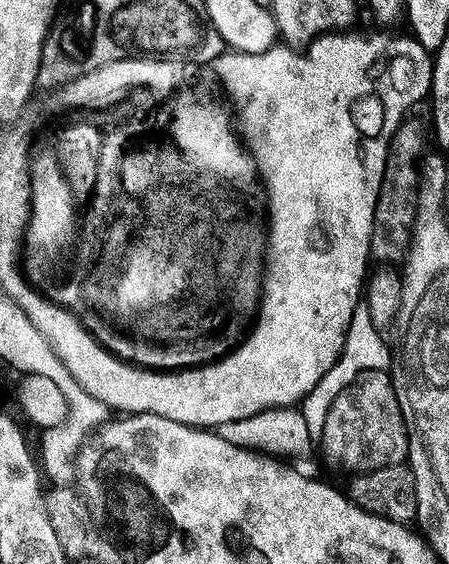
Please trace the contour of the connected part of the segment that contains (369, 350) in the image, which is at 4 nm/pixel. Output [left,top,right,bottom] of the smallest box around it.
[299,306,391,438]

